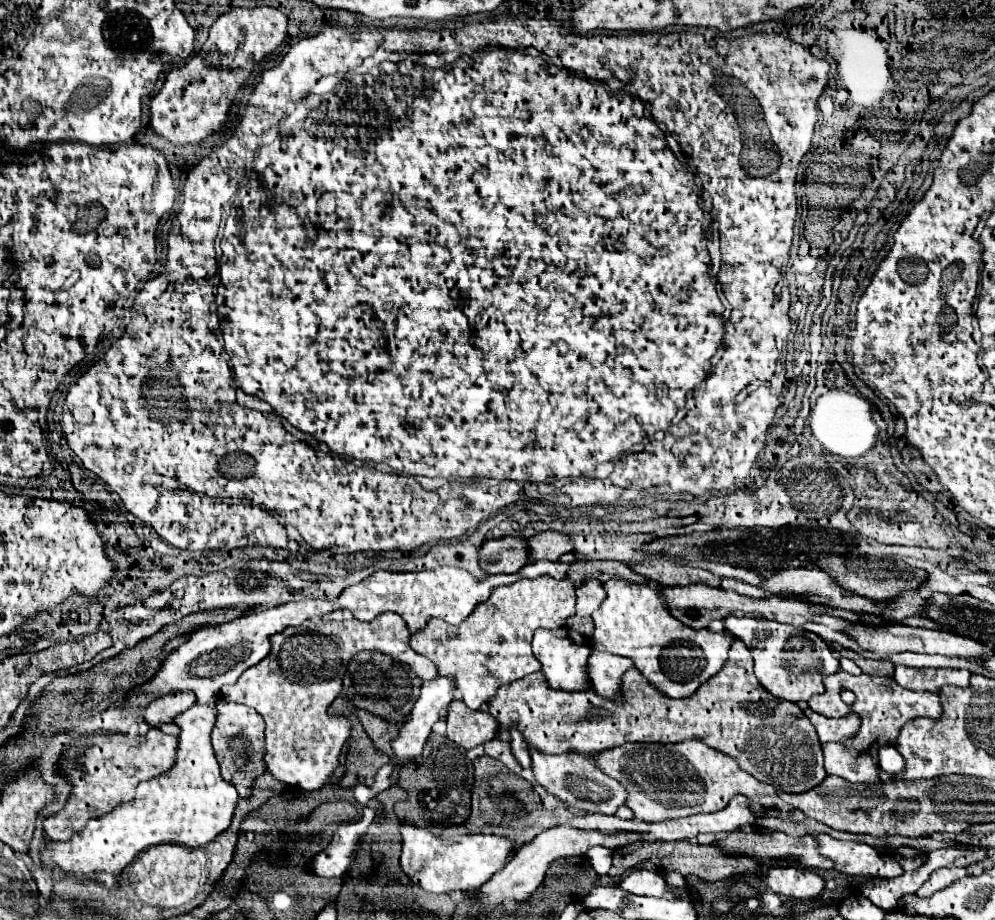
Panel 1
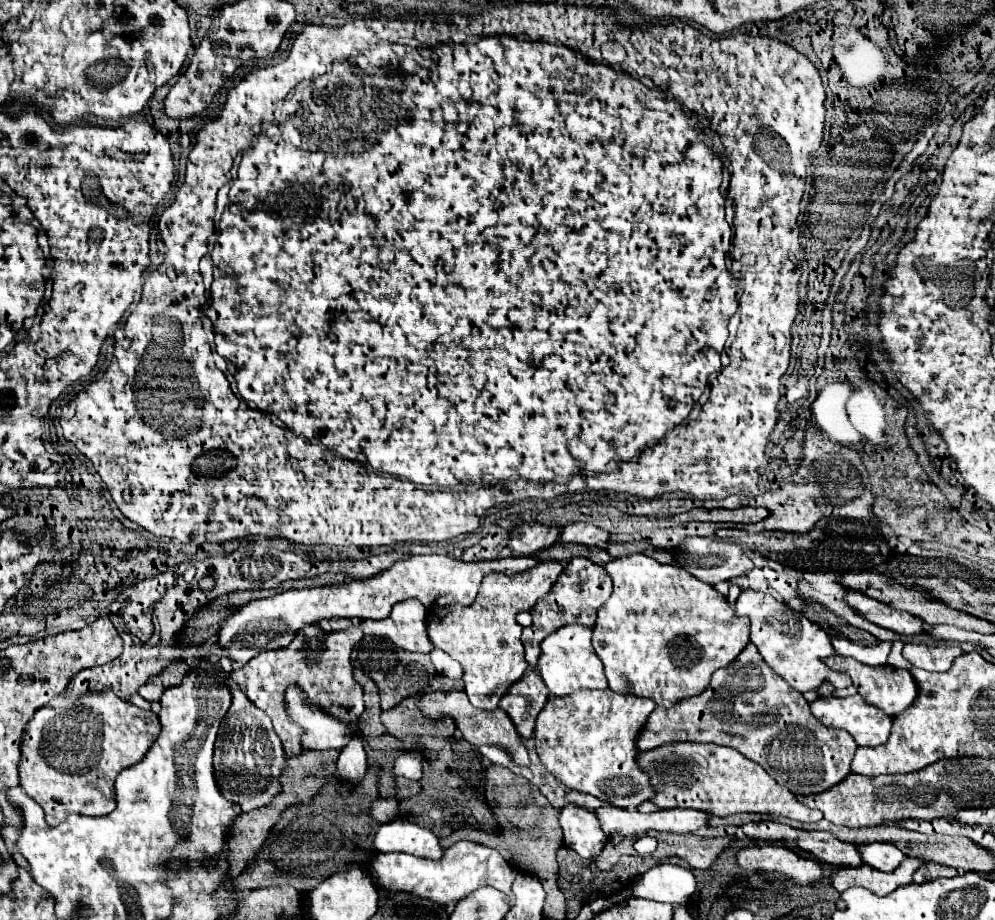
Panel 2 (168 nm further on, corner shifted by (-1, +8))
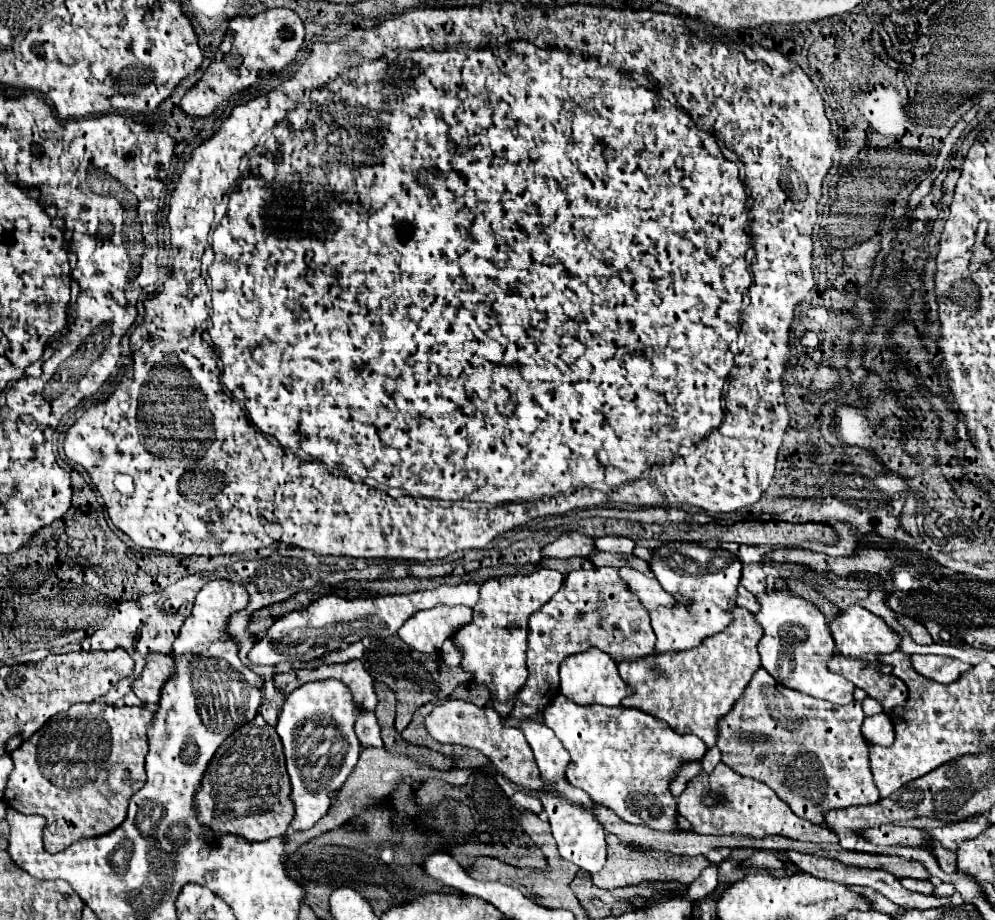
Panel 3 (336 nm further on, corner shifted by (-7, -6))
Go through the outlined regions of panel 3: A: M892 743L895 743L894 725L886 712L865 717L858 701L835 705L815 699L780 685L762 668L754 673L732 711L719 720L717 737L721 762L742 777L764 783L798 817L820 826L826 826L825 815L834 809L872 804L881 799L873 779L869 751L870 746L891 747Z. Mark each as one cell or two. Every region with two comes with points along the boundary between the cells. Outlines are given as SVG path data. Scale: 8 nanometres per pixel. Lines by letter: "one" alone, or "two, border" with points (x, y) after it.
A: two, border (865, 717), (860, 724), (860, 733), (869, 746)

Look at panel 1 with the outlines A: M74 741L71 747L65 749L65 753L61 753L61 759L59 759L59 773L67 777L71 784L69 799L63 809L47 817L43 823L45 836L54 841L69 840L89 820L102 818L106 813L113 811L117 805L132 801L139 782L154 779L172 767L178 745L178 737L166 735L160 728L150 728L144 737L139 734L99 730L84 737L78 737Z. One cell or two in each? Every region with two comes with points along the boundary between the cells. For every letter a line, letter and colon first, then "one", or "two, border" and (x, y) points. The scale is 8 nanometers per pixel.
A: one

